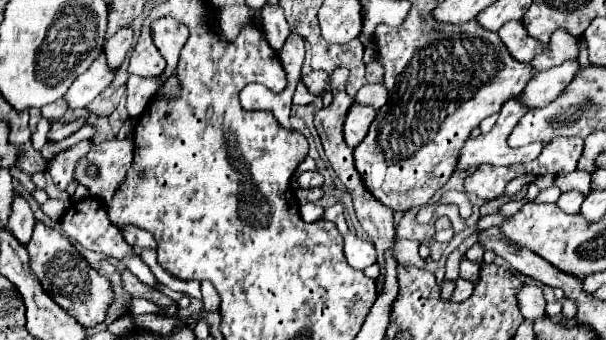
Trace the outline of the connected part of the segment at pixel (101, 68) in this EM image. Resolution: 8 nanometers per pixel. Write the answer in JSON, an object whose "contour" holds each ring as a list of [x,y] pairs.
{"contour":[[[101,54],[97,58],[97,62],[91,64],[91,68],[77,76],[75,82],[71,84],[71,88],[65,92],[63,100],[67,102],[67,106],[71,110],[77,110],[77,108],[87,108],[95,96],[99,96],[113,80],[113,72],[107,68],[107,62],[105,62],[105,54]]]}

